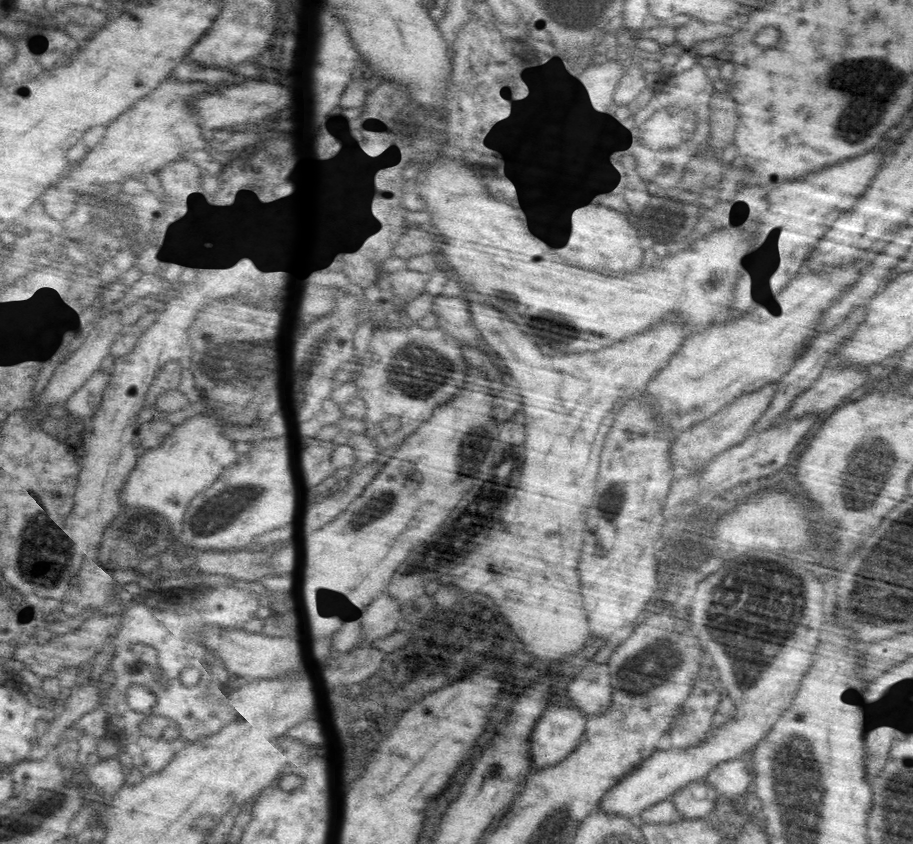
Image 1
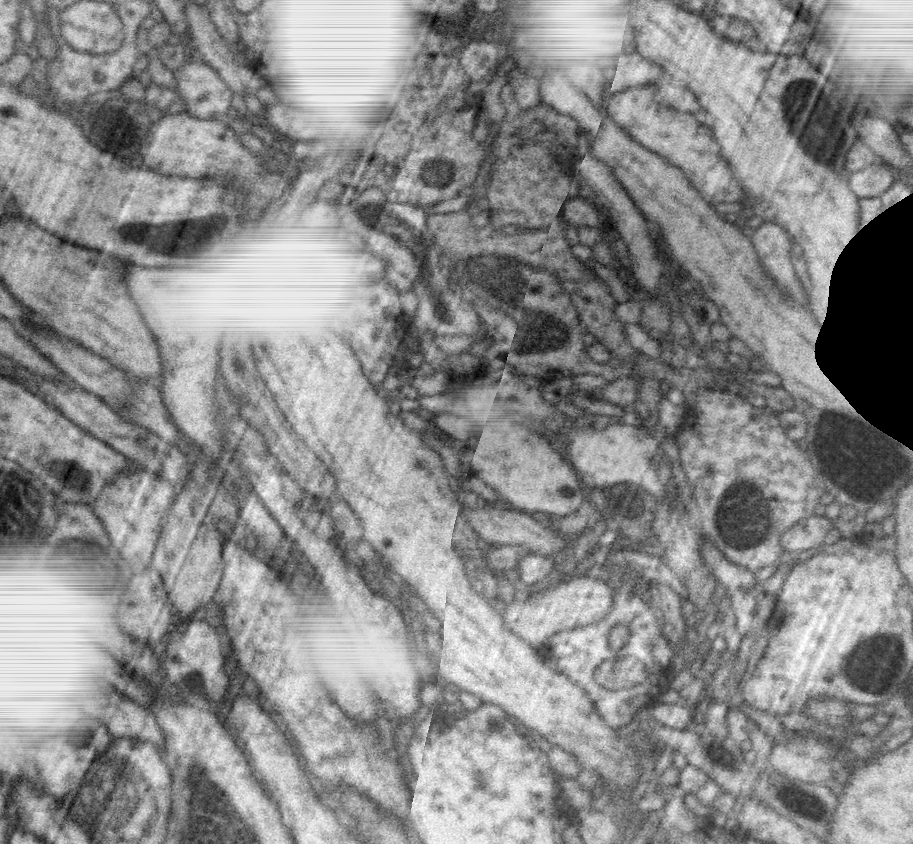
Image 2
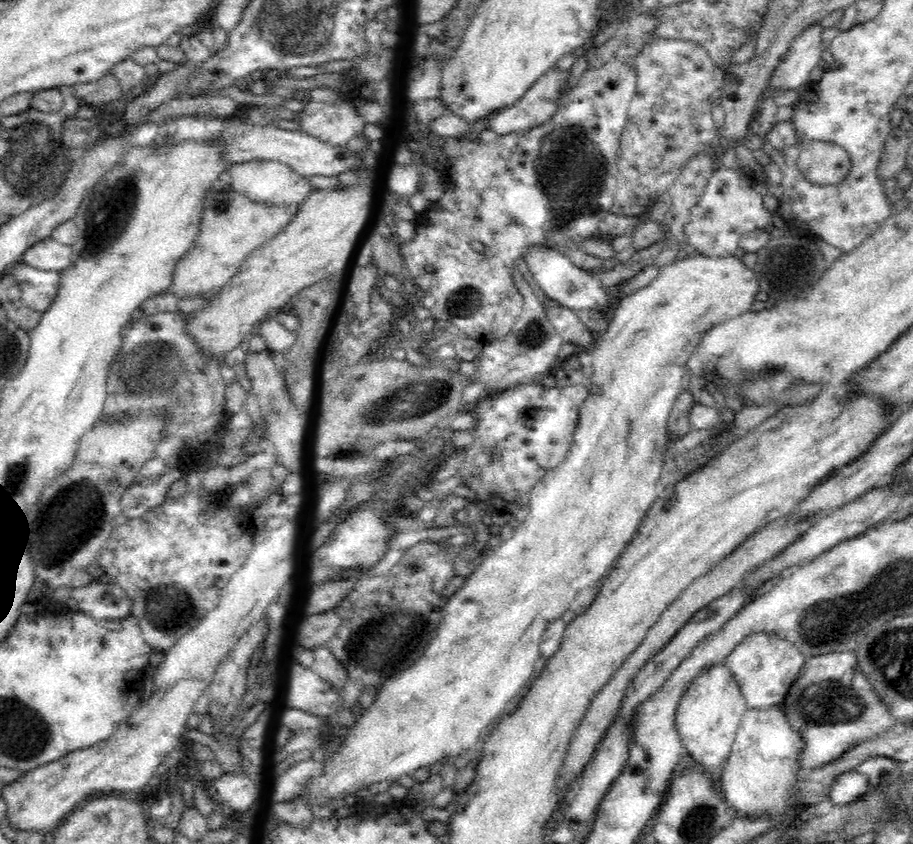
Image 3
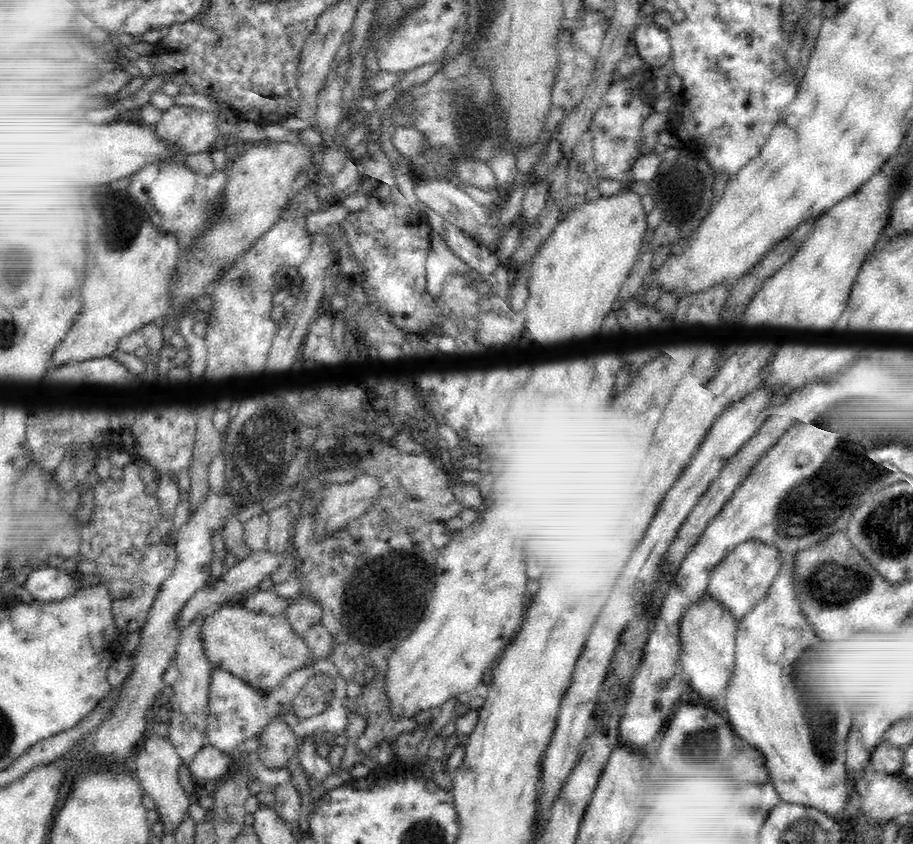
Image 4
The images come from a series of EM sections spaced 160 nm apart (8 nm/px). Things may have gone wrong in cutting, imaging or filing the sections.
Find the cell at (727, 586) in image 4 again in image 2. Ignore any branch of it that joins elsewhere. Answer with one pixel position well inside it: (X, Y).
(130, 508)

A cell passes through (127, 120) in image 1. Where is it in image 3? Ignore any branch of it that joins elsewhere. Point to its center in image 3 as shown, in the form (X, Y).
(232, 227)

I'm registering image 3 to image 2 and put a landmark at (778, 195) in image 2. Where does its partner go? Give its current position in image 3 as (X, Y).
(149, 275)

